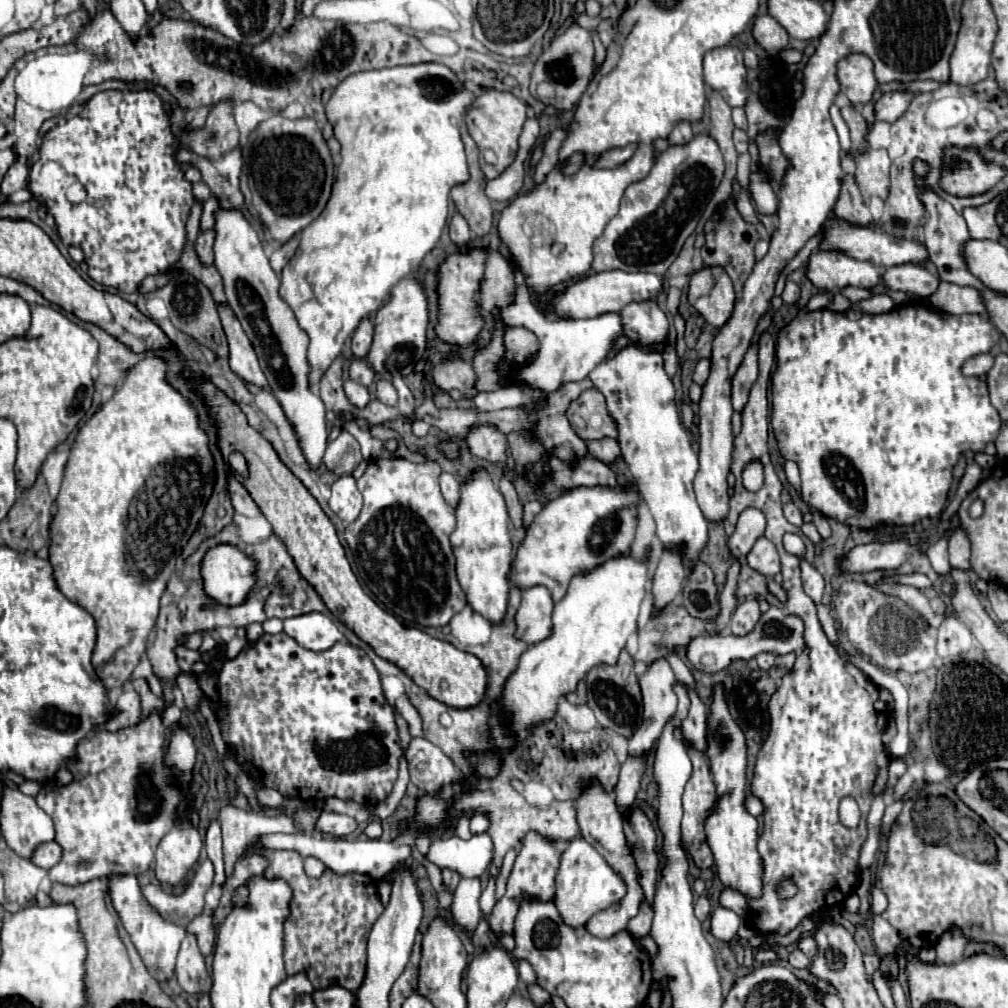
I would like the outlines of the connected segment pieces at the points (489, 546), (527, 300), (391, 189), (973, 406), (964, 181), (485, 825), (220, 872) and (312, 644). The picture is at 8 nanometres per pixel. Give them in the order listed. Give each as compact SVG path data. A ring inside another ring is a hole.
M486 470L476 472L462 488L462 498L456 508L458 526L450 534L456 556L458 582L466 594L468 606L492 624L502 624L510 598L512 572L512 542L508 534L508 512L504 498L490 480Z
M518 268L514 270L514 280L516 280L516 300L508 308L502 310L502 320L506 326L518 324L518 326L532 330L540 342L540 350L538 350L536 358L528 366L518 370L516 380L526 382L532 388L542 388L542 390L550 392L564 382L576 382L576 380L586 378L594 370L594 366L598 366L610 358L614 342L620 336L624 336L624 324L622 324L622 316L618 312L606 312L596 318L580 318L580 320L546 318L544 312L540 312L532 304L532 298L526 292L524 276L520 274Z
M424 62L424 64L412 64L412 66L394 66L394 68L382 68L382 70L370 70L370 72L358 72L354 76L348 76L338 84L338 88L332 92L332 98L326 104L326 116L330 124L334 126L334 136L342 146L342 162L336 168L336 182L334 182L334 192L326 204L326 212L310 224L310 228L304 228L300 232L300 246L294 254L294 258L286 264L282 270L282 284L280 284L280 296L282 300L292 308L296 318L300 320L300 328L308 334L310 346L308 346L308 362L312 366L310 372L310 386L318 384L324 370L334 362L334 358L342 352L342 346L346 338L356 330L362 318L370 318L376 314L376 310L392 296L392 288L406 278L408 274L414 274L424 256L434 250L440 242L442 230L448 220L448 202L450 202L450 192L454 186L468 182L468 166L466 166L466 154L462 146L462 128L464 128L464 116L472 108L476 94L464 88L464 82L456 72L452 72L448 66L434 64L434 62Z
M920 302L898 306L898 310L890 310L886 314L862 314L858 320L848 320L844 314L830 310L816 312L800 312L792 324L780 330L778 334L778 364L772 376L771 421L774 434L778 438L778 446L784 458L790 458L800 468L802 478L802 498L806 504L814 506L828 518L838 522L848 522L850 526L874 528L878 524L894 524L894 526L910 526L922 518L936 518L946 506L948 490L954 482L952 468L956 466L962 452L984 452L988 442L994 442L1000 430L1000 416L990 404L988 384L976 376L964 376L962 366L966 360L976 354L988 352L998 342L998 330L992 326L986 314L940 314Z
M948 146L942 156L940 188L952 196L968 198L992 190L1006 176L1006 168L986 162L976 148Z
M482 810L472 812L472 816L470 816L470 828L472 828L474 834L488 832L488 828L490 828L490 816L486 812L482 812Z
M218 820L210 822L204 844L206 844L208 858L214 864L214 884L224 886L224 882L226 882L226 874L224 874L224 850L222 850L222 836L220 836L220 828L218 828Z
M310 612L304 616L284 620L284 632L294 638L302 648L314 652L328 650L336 642L344 640L334 622L320 612Z

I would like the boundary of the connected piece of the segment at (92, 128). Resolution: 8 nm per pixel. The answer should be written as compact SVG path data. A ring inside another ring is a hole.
M106 90L106 92L98 92L94 94L84 110L80 114L76 114L74 118L56 124L52 130L48 130L42 138L42 146L40 146L40 158L32 164L32 172L30 172L30 182L28 182L28 192L32 194L32 198L46 206L46 212L52 214L56 230L62 238L62 242L66 246L80 246L84 250L86 256L86 264L90 268L90 278L102 286L110 286L110 288L118 288L122 292L138 292L142 280L150 274L158 274L158 272L166 272L182 254L182 248L186 244L186 220L190 216L190 208L194 206L194 194L192 194L192 182L188 182L184 178L184 172L180 170L180 164L176 162L176 150L180 148L180 138L172 132L172 122L166 116L164 108L162 108L162 100L154 90ZM74 182L80 182L86 190L86 198L78 204L72 204L66 200L66 188Z

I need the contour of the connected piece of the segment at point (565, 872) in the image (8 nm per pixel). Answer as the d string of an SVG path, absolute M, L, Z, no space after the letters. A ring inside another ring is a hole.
M584 838L572 840L568 848L562 852L560 868L556 874L556 894L554 904L570 928L582 928L586 922L600 910L608 908L610 904L622 900L626 894L626 886L622 884L620 876L614 874L614 870L604 862L604 858L598 854L594 846L590 846Z

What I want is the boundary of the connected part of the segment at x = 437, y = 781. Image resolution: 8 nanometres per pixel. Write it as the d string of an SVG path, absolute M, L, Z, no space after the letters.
M412 738L406 750L406 758L410 768L410 782L428 794L440 792L444 786L462 780L456 764L426 738Z

